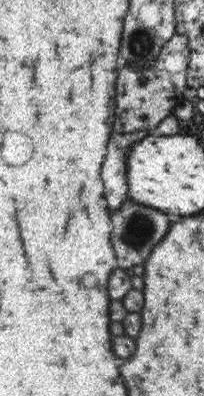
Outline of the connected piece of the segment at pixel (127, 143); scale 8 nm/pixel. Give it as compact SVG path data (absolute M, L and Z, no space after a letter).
M136 131L135 133L116 134L110 137L108 154L102 166L102 178L104 178L104 196L108 202L110 212L116 212L124 200L128 198L128 184L126 184L126 156L128 148L138 139L142 140L148 131Z

